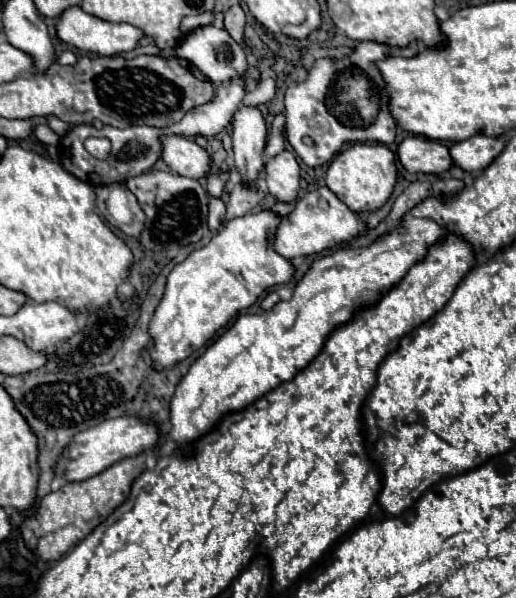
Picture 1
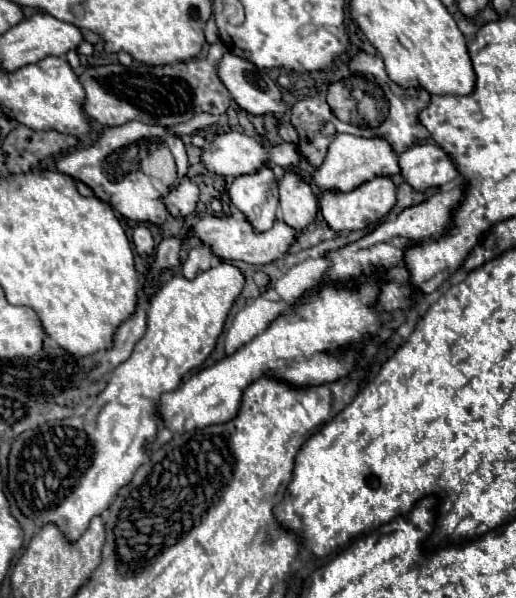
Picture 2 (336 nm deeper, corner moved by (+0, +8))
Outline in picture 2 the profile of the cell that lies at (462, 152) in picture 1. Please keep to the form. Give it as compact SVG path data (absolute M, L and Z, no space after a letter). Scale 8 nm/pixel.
M424 142L408 148L398 156L402 178L418 192L426 188L440 188L458 178L458 170L450 156L436 144Z

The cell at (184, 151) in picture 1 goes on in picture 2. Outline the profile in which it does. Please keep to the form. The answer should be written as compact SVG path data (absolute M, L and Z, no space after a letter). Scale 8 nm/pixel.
M228 132L228 134L218 134L214 138L212 148L204 150L202 162L210 172L216 172L220 176L242 176L242 174L254 174L264 166L280 166L284 170L294 168L300 162L300 152L294 144L288 144L288 142L264 146L242 132Z

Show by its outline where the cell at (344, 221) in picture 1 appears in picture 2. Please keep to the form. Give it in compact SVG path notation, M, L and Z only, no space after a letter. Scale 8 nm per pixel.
M242 214L204 216L188 230L188 236L198 238L220 260L226 260L226 262L240 260L240 262L248 262L248 264L270 264L274 258L284 256L288 252L288 248L292 246L296 234L300 234L300 232L290 228L288 224L280 222L280 220L276 220L276 224L268 232L256 232Z

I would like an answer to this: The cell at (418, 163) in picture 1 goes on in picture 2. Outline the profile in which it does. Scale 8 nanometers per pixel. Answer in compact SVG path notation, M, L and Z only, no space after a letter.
M336 134L334 142L330 144L326 160L312 174L312 184L316 184L322 192L328 190L350 192L378 176L396 176L396 174L400 174L398 154L392 150L392 146L386 140L358 138L352 134Z

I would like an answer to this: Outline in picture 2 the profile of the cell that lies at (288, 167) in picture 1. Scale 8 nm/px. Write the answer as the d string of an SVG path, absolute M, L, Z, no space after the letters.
M292 170L284 172L284 178L278 182L280 188L280 208L284 222L294 230L306 230L314 224L318 214L318 202L308 182L296 176Z

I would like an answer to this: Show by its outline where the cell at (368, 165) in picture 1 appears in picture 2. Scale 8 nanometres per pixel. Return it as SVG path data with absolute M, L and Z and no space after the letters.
M374 178L366 184L362 184L360 188L340 194L340 192L324 192L322 200L320 200L320 212L326 220L326 224L334 230L334 232L342 232L342 230L364 230L366 226L382 220L396 204L396 186L390 178Z

